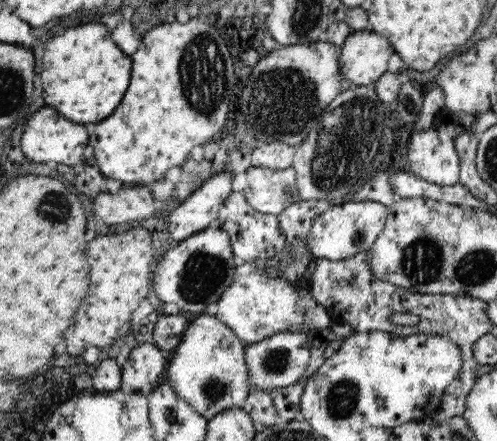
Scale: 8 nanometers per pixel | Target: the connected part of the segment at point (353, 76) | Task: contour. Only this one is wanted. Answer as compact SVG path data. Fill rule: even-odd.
M353 31L340 47L339 64L349 82L357 86L375 84L387 71L393 47L377 33Z

